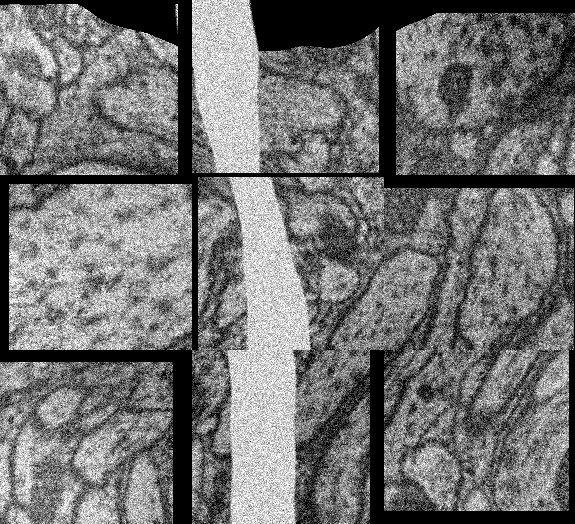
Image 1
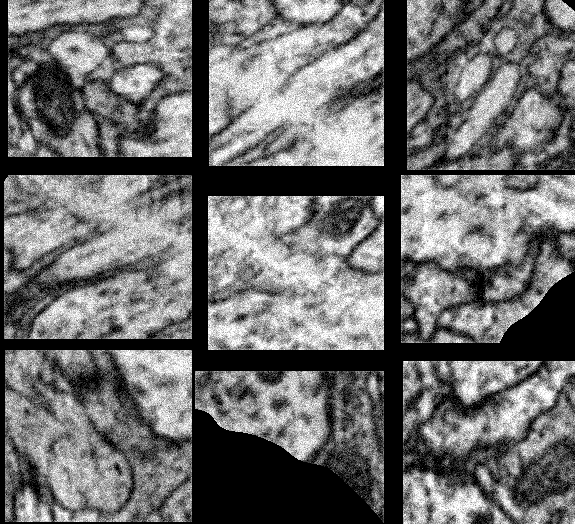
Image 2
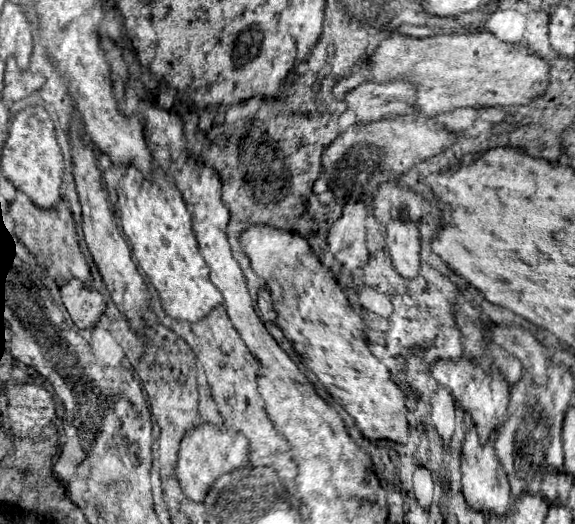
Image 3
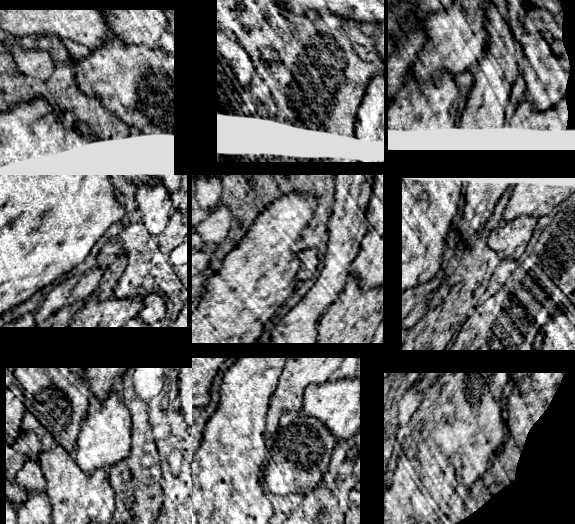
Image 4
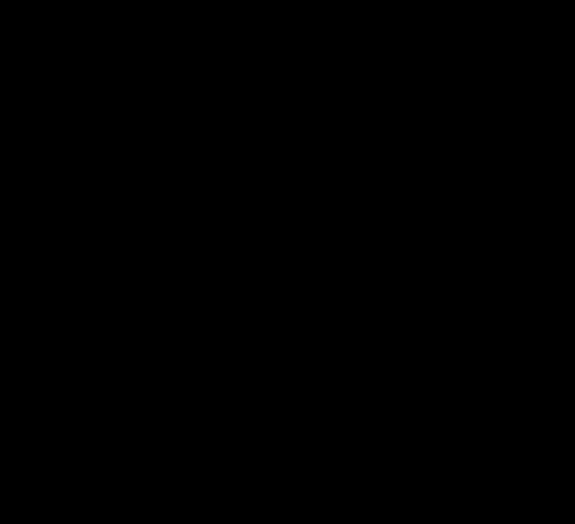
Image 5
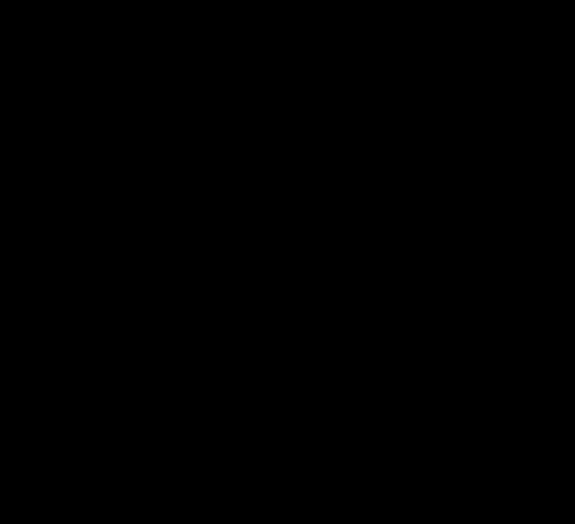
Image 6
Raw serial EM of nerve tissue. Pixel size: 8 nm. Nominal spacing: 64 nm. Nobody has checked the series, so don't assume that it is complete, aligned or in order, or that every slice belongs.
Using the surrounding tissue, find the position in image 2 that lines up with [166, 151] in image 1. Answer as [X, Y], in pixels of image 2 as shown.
[101, 416]

